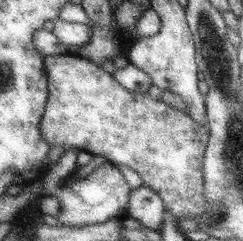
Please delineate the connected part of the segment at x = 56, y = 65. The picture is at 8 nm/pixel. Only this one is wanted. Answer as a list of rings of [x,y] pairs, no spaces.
[[[70,53],[60,55],[47,55],[44,58],[46,65],[46,76],[48,76],[48,99],[45,105],[45,112],[43,113],[40,122],[40,131],[44,141],[47,141],[51,147],[61,147],[65,151],[72,151],[72,149],[86,150],[92,154],[102,155],[106,157],[108,162],[113,164],[128,165],[130,169],[134,169],[136,173],[142,178],[143,185],[153,189],[164,201],[167,211],[174,217],[190,219],[191,217],[199,217],[206,211],[206,194],[205,194],[205,179],[203,172],[203,163],[205,158],[205,149],[209,140],[209,129],[207,126],[199,124],[194,121],[186,112],[174,109],[165,101],[152,98],[147,93],[134,93],[128,91],[123,85],[120,85],[110,73],[106,73],[102,66],[92,63],[83,57],[73,55]]]

